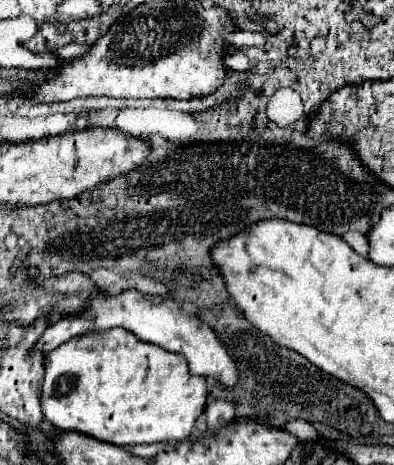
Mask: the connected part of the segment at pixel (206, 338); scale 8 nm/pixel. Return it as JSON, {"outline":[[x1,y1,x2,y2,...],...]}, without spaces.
{"outline":[[123,290,117,296,97,298,97,302,91,306,89,312,79,314,77,318,59,320,57,324,49,326,31,350,49,354,51,350,59,348,63,342,71,340,73,336,81,336,81,334,87,334,93,330,109,330,115,326,133,332,143,342,157,344,157,346,161,346,169,352,175,352,175,354,183,354,189,364,191,374,205,376,205,378,215,376,215,380,227,388,235,388,239,382,237,364,229,356,225,344,221,342,221,338,215,334,213,328,209,328,205,322,201,322,195,314,185,312,183,306,177,304,175,300,171,300,167,296,159,296,159,294,143,294,139,290]]}

